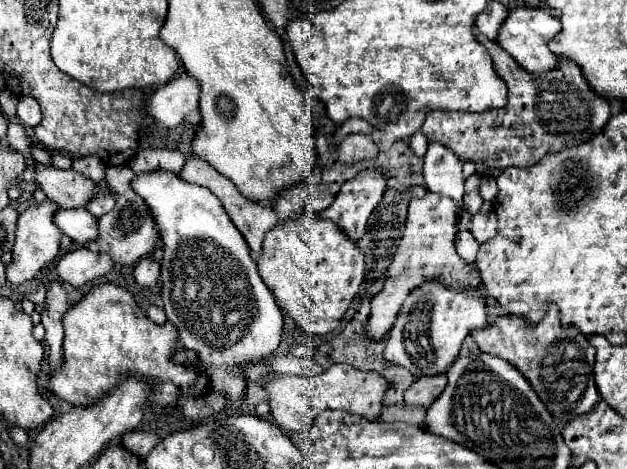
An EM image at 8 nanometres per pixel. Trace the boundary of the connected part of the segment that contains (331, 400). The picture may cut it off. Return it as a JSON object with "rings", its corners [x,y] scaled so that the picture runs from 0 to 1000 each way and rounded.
{"rings":[[[531,776],[515,797],[499,806],[435,797],[423,814],[423,836],[426,836],[426,857],[432,866],[432,887],[442,900],[442,908],[451,921],[486,921],[486,913],[496,908],[499,891],[518,870],[550,874],[598,896],[608,883],[614,806],[608,806],[608,797],[601,793],[573,789],[557,776]]]}

